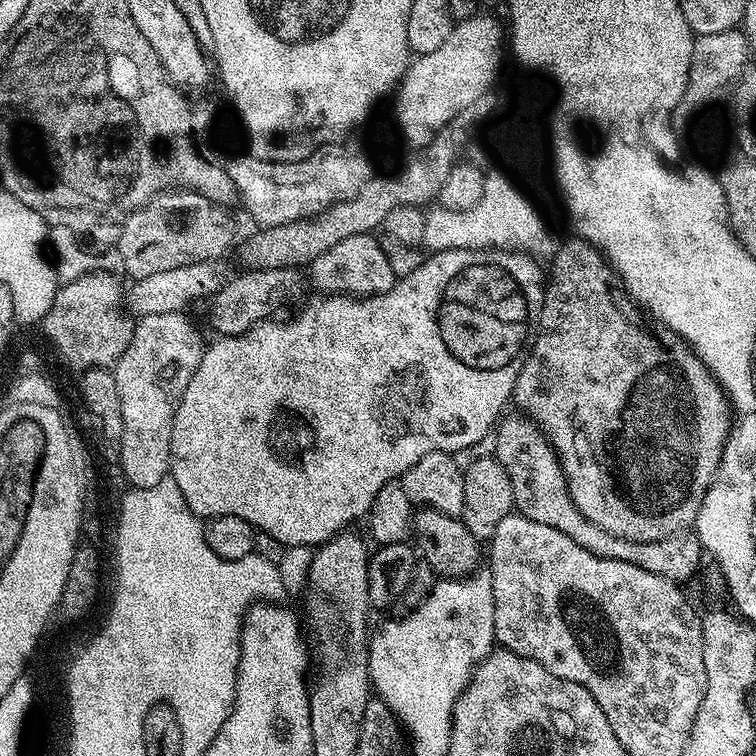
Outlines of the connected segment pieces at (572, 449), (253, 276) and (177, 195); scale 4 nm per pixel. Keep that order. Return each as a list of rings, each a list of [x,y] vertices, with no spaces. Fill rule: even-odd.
[[[579,239],[564,240],[555,257],[550,260],[550,266],[556,273],[552,281],[547,281],[544,289],[544,301],[538,318],[536,336],[532,340],[532,349],[528,352],[526,362],[516,379],[512,391],[512,400],[517,404],[519,411],[527,416],[537,428],[543,432],[564,471],[568,480],[568,493],[574,506],[594,526],[606,530],[620,539],[630,542],[658,542],[662,538],[677,536],[682,531],[691,529],[696,523],[696,516],[704,501],[704,495],[720,471],[720,459],[724,453],[724,443],[728,432],[732,428],[734,419],[732,409],[728,403],[728,396],[721,388],[720,383],[712,377],[703,362],[691,351],[683,350],[675,356],[667,352],[650,333],[644,329],[640,321],[641,313],[634,307],[633,301],[623,291],[612,289],[612,284],[600,273],[599,264],[602,264],[597,249],[591,244]],[[644,384],[644,404],[632,404],[636,400],[636,388]]]
[[[253,268],[227,279],[211,297],[212,324],[220,336],[237,336],[269,319],[279,308],[292,304],[304,292],[304,280],[294,268]]]
[[[183,190],[160,192],[150,202],[130,213],[122,226],[118,251],[123,271],[128,271],[133,281],[138,281],[150,278],[150,274],[162,274],[162,270],[178,270],[178,266],[190,266],[220,258],[232,243],[233,245],[237,243],[236,224],[223,206],[223,203],[210,200],[200,192]]]

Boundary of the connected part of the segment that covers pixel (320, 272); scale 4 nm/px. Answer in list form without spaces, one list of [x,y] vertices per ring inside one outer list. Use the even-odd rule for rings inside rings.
[[[355,232],[352,236],[342,238],[330,250],[318,254],[310,265],[312,280],[319,291],[324,294],[347,294],[357,298],[378,296],[396,285],[398,277],[391,269],[388,253],[375,235]]]

